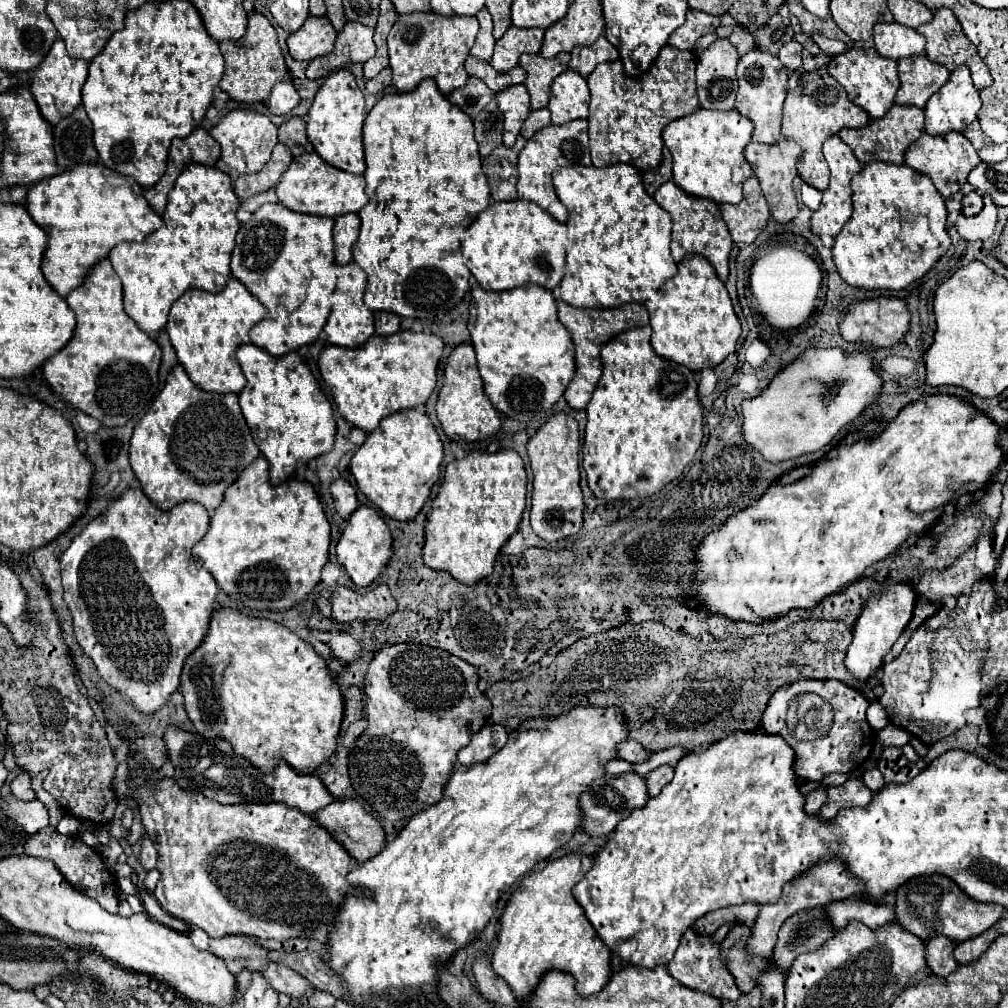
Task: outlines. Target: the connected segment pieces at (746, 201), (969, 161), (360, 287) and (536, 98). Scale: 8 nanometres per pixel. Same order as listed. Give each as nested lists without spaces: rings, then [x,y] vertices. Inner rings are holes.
[[[755,176],[743,184],[743,200],[739,204],[723,204],[719,208],[735,244],[753,244],[771,216]]]
[[[923,132],[921,138],[917,142],[913,142],[905,154],[905,164],[921,174],[927,174],[943,198],[951,198],[955,192],[959,192],[961,186],[967,182],[969,172],[979,162],[981,160],[979,160],[973,144],[959,132],[951,132],[947,136],[929,136],[927,132]]]
[[[355,262],[349,264],[337,264],[337,288],[331,300],[331,314],[327,318],[325,324],[325,332],[327,332],[327,340],[335,346],[343,346],[343,348],[357,348],[361,344],[367,342],[367,338],[375,332],[373,330],[373,312],[369,308],[365,308],[363,304],[363,294],[365,294],[365,286],[367,286],[367,276],[363,272],[363,268],[359,268]]]
[[[563,52],[557,54],[555,58],[547,60],[541,54],[523,54],[519,60],[519,66],[527,72],[525,86],[529,88],[531,94],[531,108],[539,110],[547,106],[549,102],[549,86],[551,82],[569,68],[571,54]]]

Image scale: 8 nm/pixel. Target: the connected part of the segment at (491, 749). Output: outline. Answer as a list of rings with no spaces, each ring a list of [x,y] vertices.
[[[487,724],[483,730],[473,732],[471,742],[459,752],[459,764],[471,766],[477,762],[485,762],[495,752],[499,752],[507,742],[507,730],[499,724]]]

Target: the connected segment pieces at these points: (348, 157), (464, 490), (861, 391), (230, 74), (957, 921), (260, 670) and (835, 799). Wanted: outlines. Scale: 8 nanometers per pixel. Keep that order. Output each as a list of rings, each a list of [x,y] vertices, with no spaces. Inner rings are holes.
[[[337,70],[333,72],[319,92],[307,114],[307,138],[313,144],[315,152],[331,166],[351,172],[363,174],[365,160],[363,160],[363,142],[361,142],[361,128],[365,122],[365,100],[363,92],[359,90],[353,72]]]
[[[503,450],[495,454],[471,452],[465,458],[451,462],[445,470],[445,480],[433,500],[431,514],[425,526],[423,562],[433,570],[445,570],[461,584],[477,584],[493,572],[495,558],[501,546],[519,530],[521,514],[527,498],[527,472],[521,456],[515,450]]]
[[[809,348],[779,372],[763,394],[743,400],[745,440],[769,462],[817,452],[877,400],[881,386],[883,380],[873,370],[869,352],[845,354],[841,348]]]
[[[249,14],[247,32],[241,40],[225,40],[219,44],[221,54],[225,58],[225,74],[219,82],[219,88],[227,92],[233,100],[243,104],[255,104],[255,102],[267,102],[271,96],[271,88],[287,78],[287,66],[281,54],[281,48],[277,44],[277,32],[271,26],[271,22],[263,14]]]
[[[919,876],[915,880],[907,880],[897,890],[897,904],[895,904],[895,916],[897,924],[901,924],[905,930],[913,932],[921,940],[927,940],[933,934],[945,934],[953,942],[963,942],[973,936],[979,936],[993,924],[997,924],[1003,916],[1003,906],[993,902],[975,902],[971,900],[953,880],[947,880],[947,876]]]
[[[219,608],[213,612],[211,624],[209,624],[209,632],[203,640],[203,644],[187,658],[185,666],[183,666],[183,674],[181,674],[181,694],[185,698],[185,710],[187,716],[193,724],[193,728],[205,736],[205,738],[215,738],[215,740],[225,740],[231,744],[233,752],[237,756],[247,758],[255,768],[263,770],[263,772],[273,772],[277,768],[277,764],[283,760],[287,762],[291,768],[295,768],[295,772],[299,774],[313,774],[329,756],[333,756],[337,752],[337,736],[339,736],[339,728],[341,728],[341,720],[345,714],[345,706],[343,706],[343,694],[339,692],[335,678],[331,676],[331,670],[327,666],[327,662],[323,660],[323,656],[319,656],[313,646],[309,642],[305,642],[303,638],[299,638],[297,634],[293,634],[289,628],[267,620],[267,618],[251,618],[245,616],[233,608]]]
[[[861,778],[847,780],[841,786],[827,788],[827,804],[819,810],[819,818],[829,822],[837,816],[843,806],[867,806],[873,798],[873,792],[863,784]]]

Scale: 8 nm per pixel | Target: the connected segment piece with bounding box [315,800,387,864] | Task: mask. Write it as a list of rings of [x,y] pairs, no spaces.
[[[335,800],[329,806],[325,806],[323,810],[319,810],[315,814],[315,820],[319,824],[323,824],[339,842],[345,844],[347,852],[353,856],[353,860],[357,860],[359,864],[371,860],[375,856],[375,852],[383,850],[387,844],[385,838],[385,830],[381,826],[381,822],[377,818],[373,818],[371,814],[367,814],[359,802],[355,800]]]

